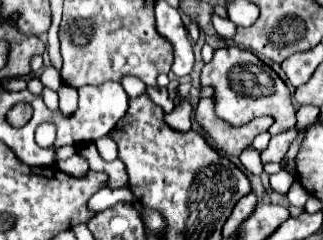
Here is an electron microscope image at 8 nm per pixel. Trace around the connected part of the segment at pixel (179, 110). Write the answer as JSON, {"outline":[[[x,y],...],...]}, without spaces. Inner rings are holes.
{"outline":[[[182,98],[180,104],[174,106],[174,110],[172,110],[164,120],[166,120],[166,124],[168,124],[170,128],[180,130],[180,132],[186,132],[186,130],[190,130],[190,126],[192,126],[190,114],[192,114],[192,106],[190,106],[190,102],[188,102],[186,98]]]}

